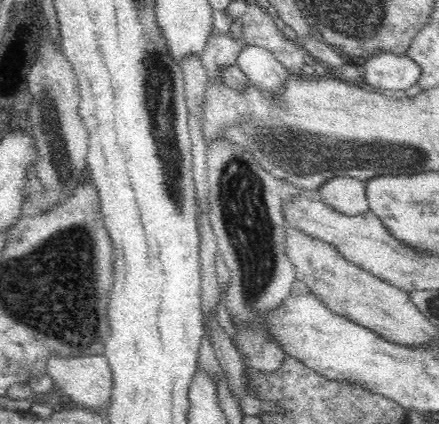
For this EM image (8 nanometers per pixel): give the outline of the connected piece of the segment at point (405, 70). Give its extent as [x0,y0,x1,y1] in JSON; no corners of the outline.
[361,52,421,93]

